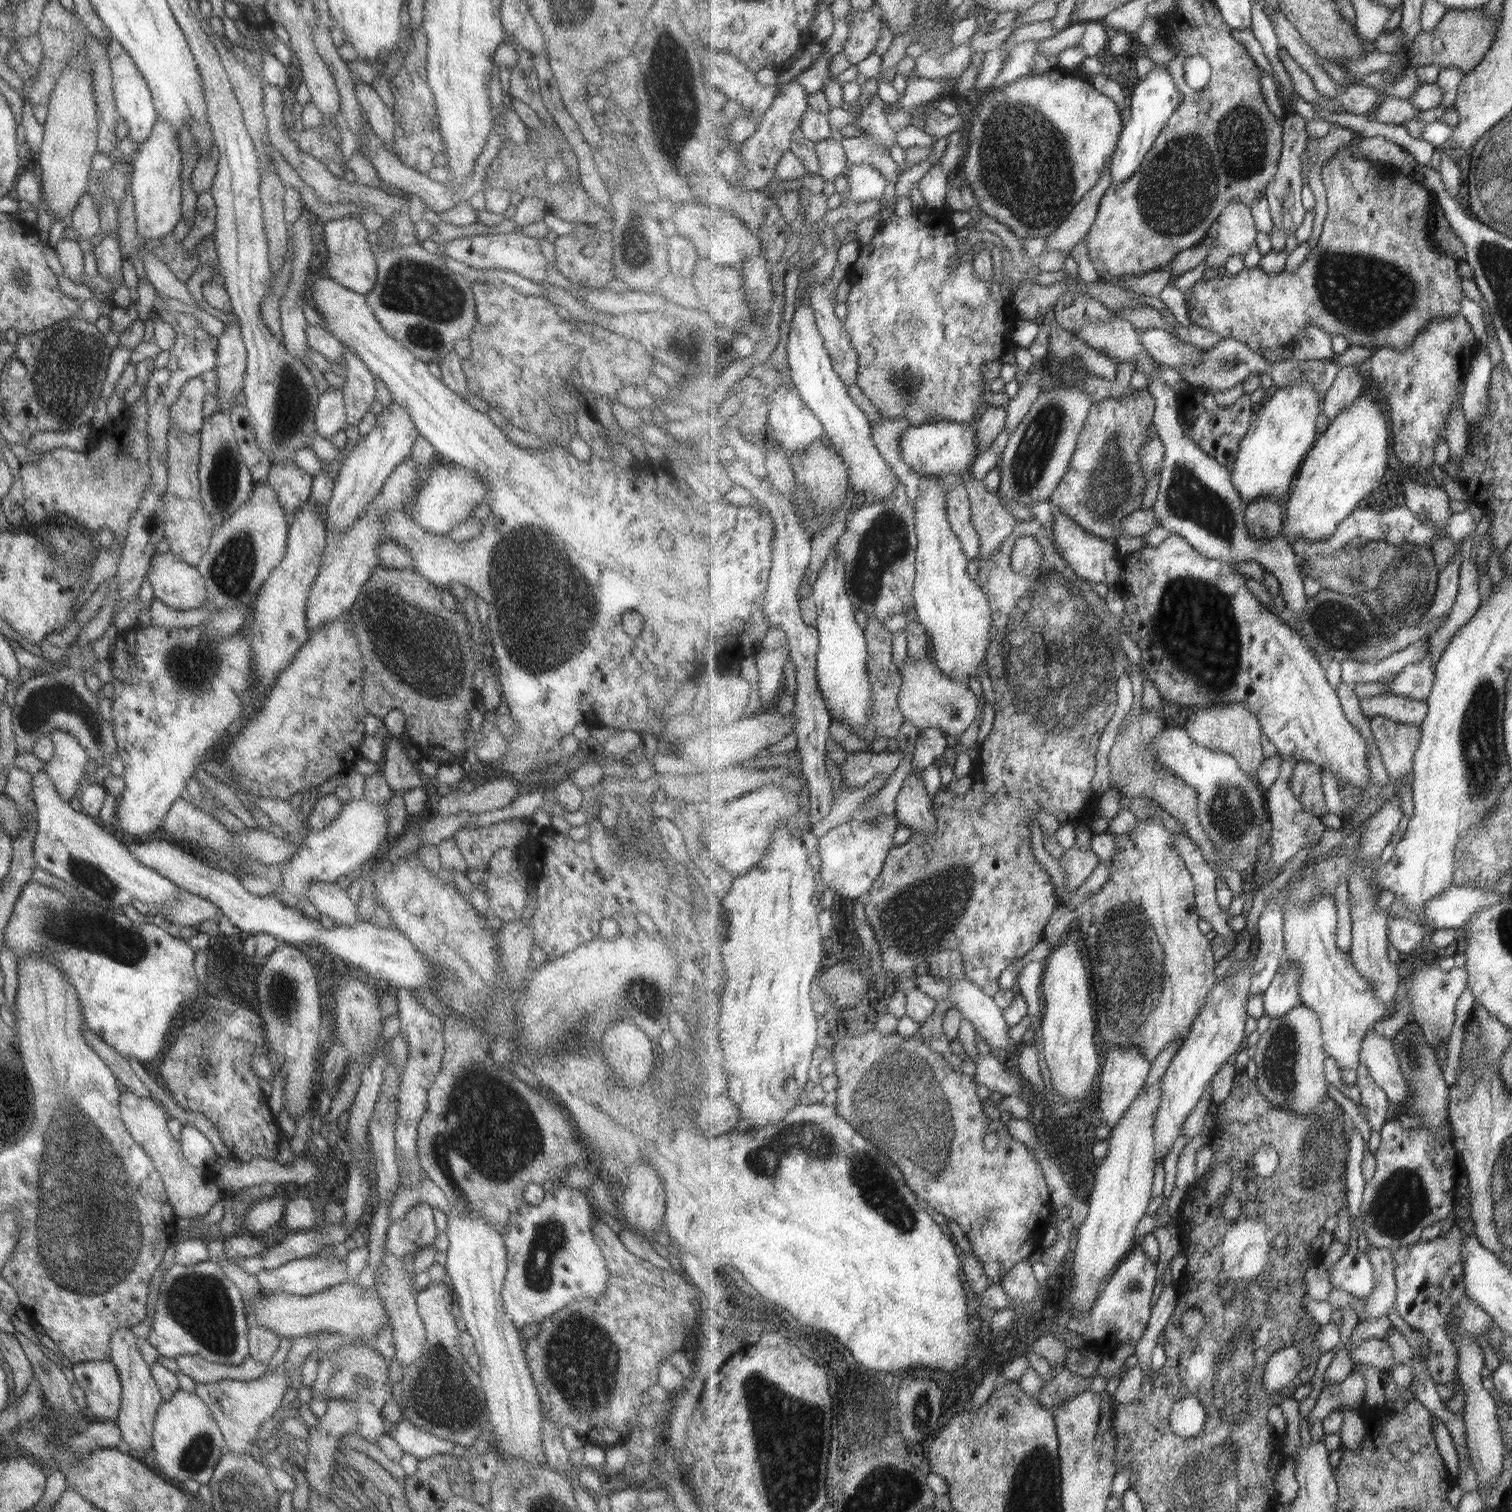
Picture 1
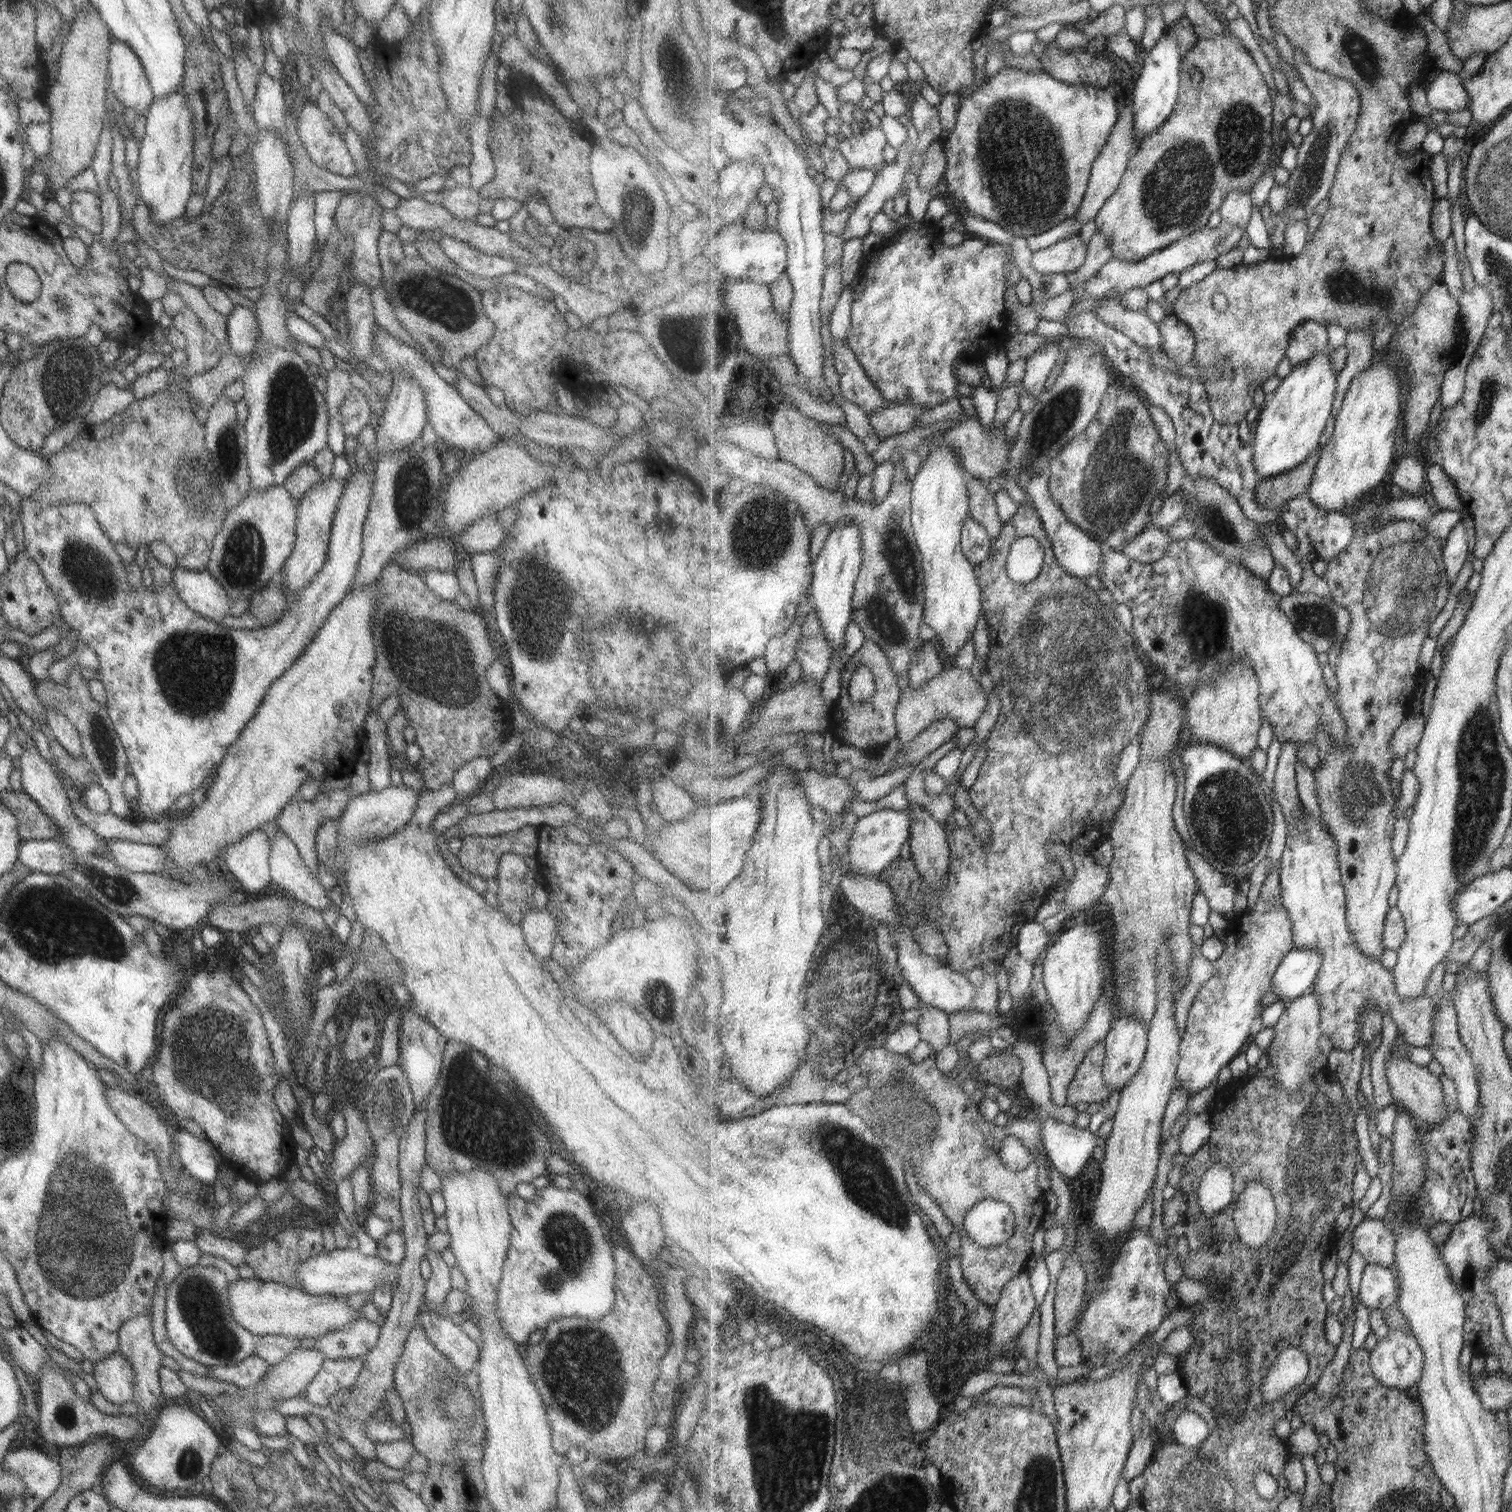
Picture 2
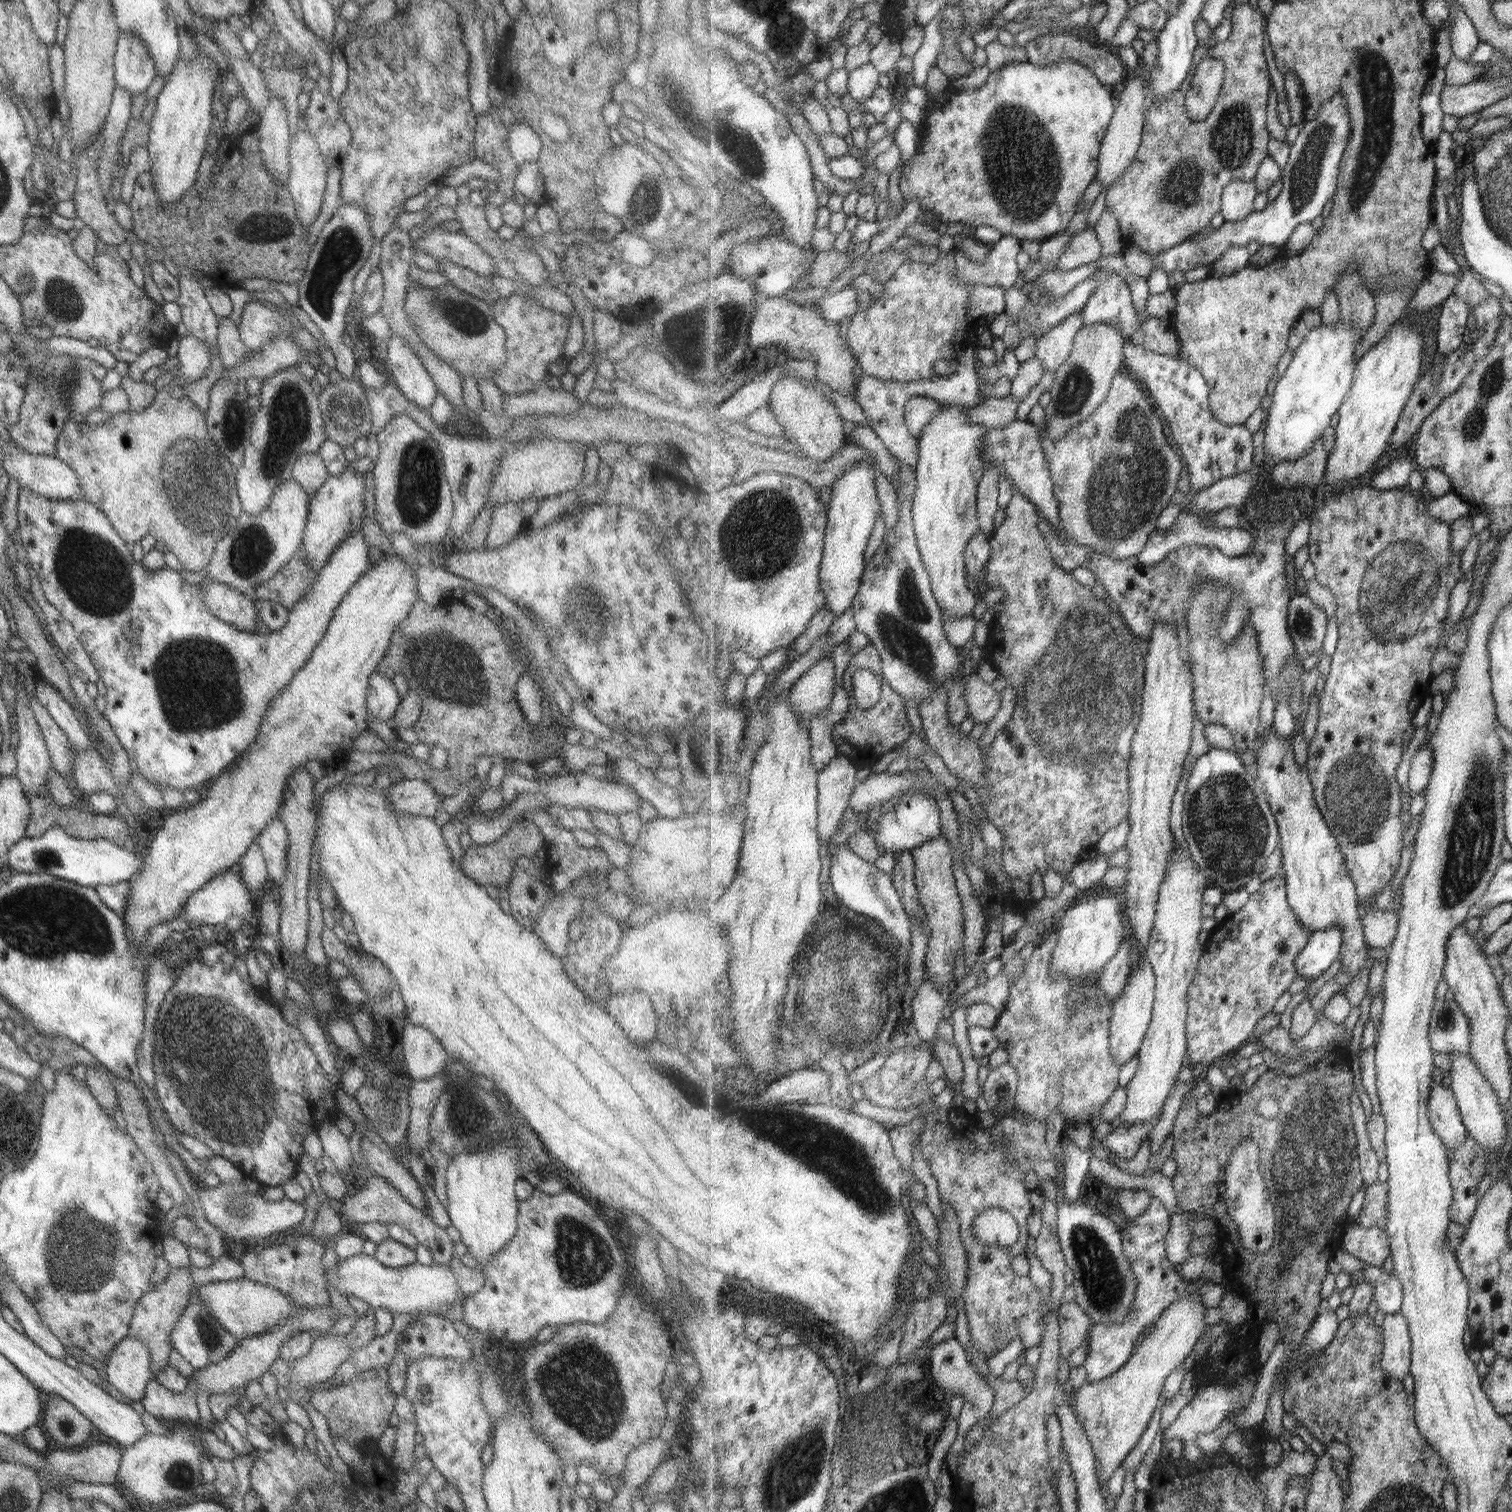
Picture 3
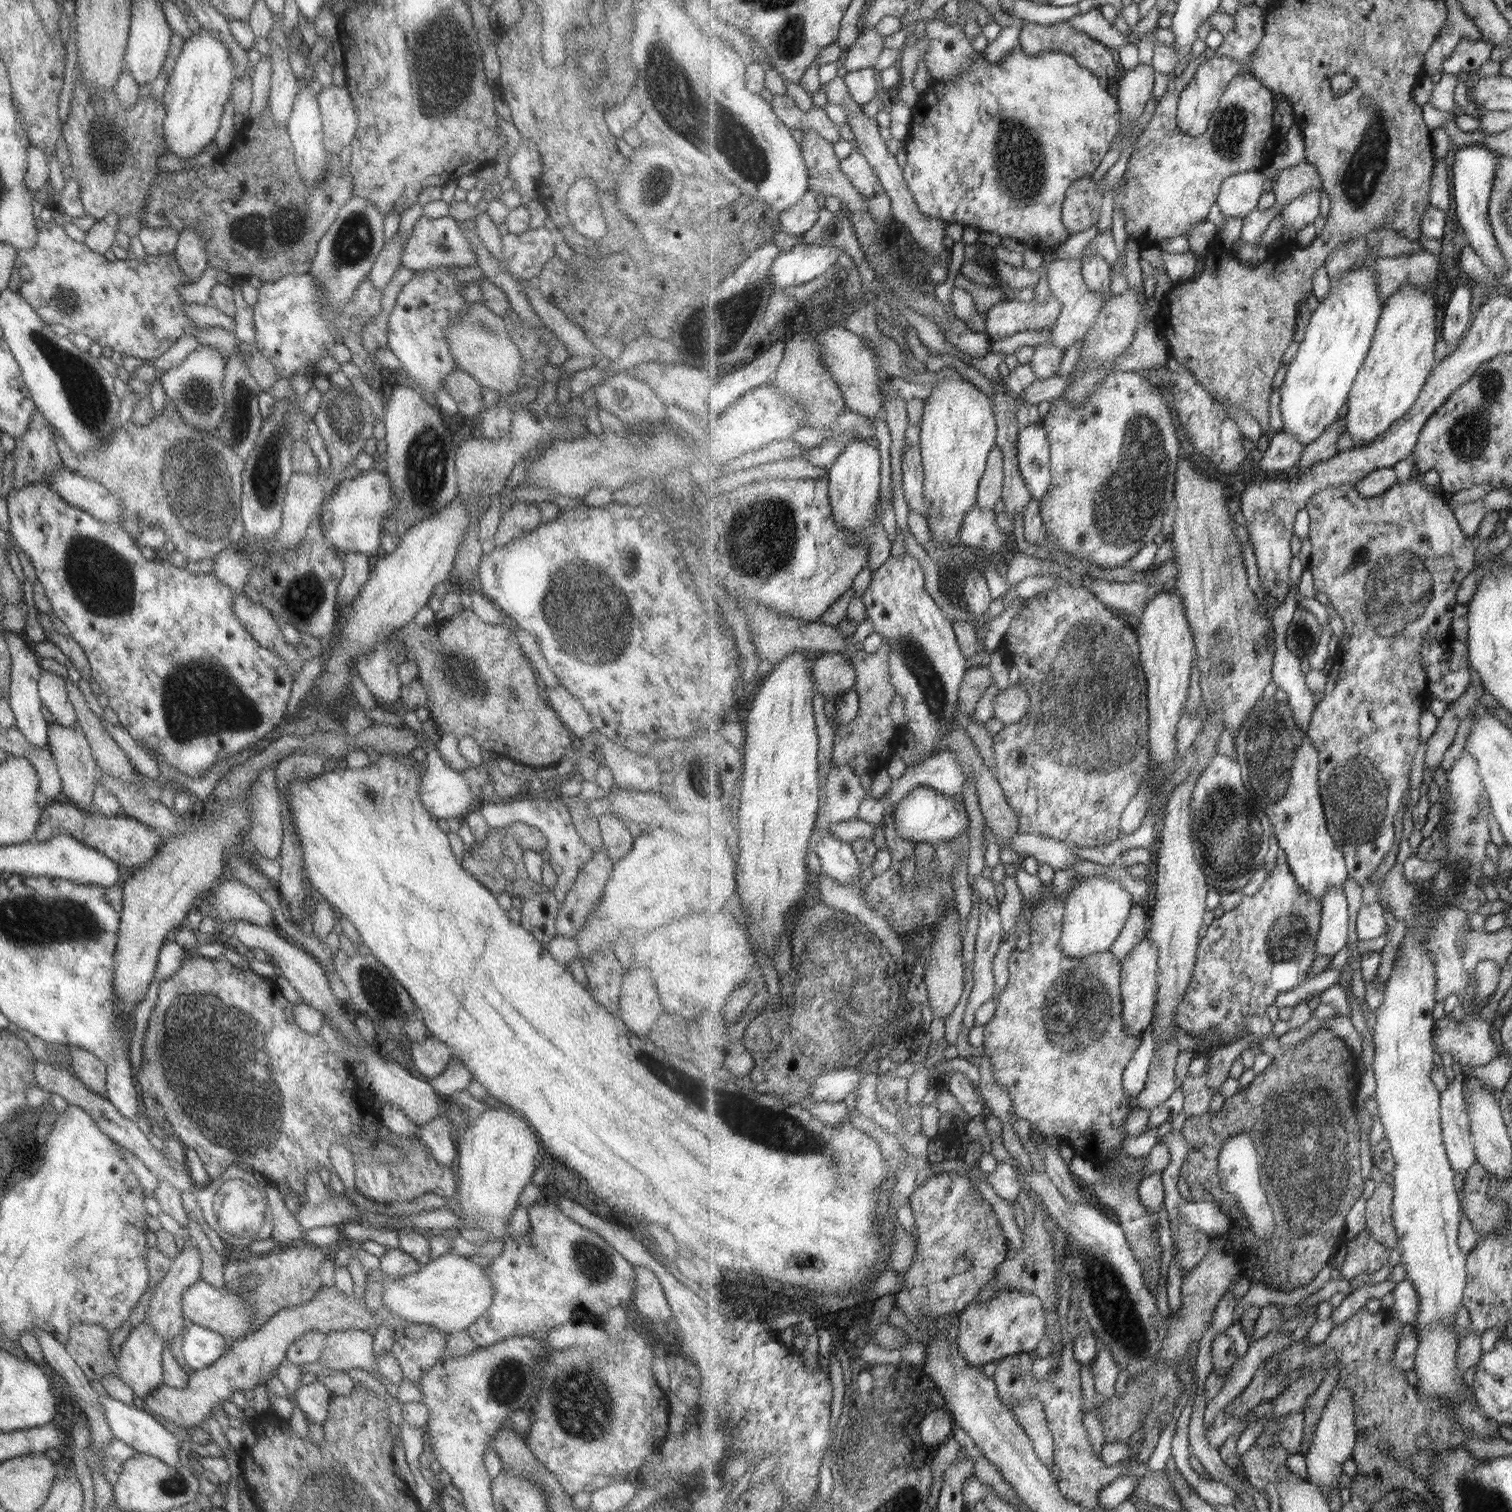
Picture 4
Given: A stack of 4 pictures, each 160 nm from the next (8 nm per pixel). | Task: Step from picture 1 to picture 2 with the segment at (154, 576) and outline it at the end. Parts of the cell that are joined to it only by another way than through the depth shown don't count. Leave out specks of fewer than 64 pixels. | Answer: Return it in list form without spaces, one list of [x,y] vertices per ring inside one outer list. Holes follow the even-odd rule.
[[[175,567],[171,571],[169,583],[187,608],[214,623],[228,616],[232,602],[207,570],[195,572]]]

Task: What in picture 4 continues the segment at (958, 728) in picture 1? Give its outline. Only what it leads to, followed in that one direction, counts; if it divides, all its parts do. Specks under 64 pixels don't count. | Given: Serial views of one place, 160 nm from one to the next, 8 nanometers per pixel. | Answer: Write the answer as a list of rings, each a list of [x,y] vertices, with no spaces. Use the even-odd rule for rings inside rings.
[[[1020,683],[1011,685],[995,698],[995,718],[1004,725],[1019,722],[1030,711],[1031,699],[1029,691]]]

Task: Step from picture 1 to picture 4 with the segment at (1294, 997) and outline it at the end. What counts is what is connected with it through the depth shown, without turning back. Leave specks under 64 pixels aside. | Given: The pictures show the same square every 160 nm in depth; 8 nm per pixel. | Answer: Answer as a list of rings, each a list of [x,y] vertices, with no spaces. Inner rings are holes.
[[[1331,887],[1322,896],[1322,924],[1315,948],[1318,956],[1335,956],[1349,942],[1349,902],[1343,887]]]

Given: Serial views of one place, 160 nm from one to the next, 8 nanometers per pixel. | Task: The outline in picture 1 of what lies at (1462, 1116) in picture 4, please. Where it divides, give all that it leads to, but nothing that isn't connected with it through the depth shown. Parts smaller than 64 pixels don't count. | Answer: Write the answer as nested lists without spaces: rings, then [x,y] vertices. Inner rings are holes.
[[[1370,1030],[1363,1041],[1362,1062],[1369,1067],[1373,1080],[1388,1094],[1389,1100],[1405,1106],[1411,1096],[1409,1082],[1403,1076],[1402,1064],[1392,1039]]]

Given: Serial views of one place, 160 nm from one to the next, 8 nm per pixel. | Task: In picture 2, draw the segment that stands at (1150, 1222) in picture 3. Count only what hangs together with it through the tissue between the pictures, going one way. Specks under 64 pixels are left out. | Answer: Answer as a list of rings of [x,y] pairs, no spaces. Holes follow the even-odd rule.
[[[1131,1230],[1126,1241],[1116,1248],[1115,1261],[1111,1268],[1109,1279],[1099,1288],[1099,1293],[1093,1296],[1090,1304],[1085,1308],[1081,1321],[1077,1325],[1075,1336],[1081,1340],[1084,1362],[1091,1369],[1113,1365],[1125,1359],[1129,1353],[1143,1342],[1148,1334],[1153,1334],[1167,1317],[1167,1303],[1175,1284],[1167,1280],[1165,1267],[1161,1266],[1161,1246],[1151,1230]]]

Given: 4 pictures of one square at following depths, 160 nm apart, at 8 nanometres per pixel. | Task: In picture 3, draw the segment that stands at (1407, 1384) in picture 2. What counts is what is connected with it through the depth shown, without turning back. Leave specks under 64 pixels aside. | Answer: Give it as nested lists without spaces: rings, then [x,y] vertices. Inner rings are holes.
[[[1402,1313],[1386,1314],[1382,1329],[1385,1344],[1382,1367],[1395,1378],[1405,1378],[1413,1362],[1407,1318]]]

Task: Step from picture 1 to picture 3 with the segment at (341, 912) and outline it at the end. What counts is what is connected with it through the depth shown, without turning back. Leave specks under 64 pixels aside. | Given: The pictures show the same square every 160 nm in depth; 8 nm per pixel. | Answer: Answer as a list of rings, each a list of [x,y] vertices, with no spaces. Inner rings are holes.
[[[277,816],[261,830],[254,842],[264,859],[268,883],[281,884],[287,866],[287,833]]]

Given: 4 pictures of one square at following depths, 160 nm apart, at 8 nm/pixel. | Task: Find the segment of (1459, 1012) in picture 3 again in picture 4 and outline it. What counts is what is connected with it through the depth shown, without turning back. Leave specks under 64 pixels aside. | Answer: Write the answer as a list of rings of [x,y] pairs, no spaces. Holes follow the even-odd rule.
[[[1457,1011],[1444,1014],[1436,1022],[1435,1032],[1435,1044],[1436,1050],[1440,1053],[1446,1052],[1451,1056],[1456,1056],[1459,1063],[1462,1065],[1471,1066],[1487,1066],[1491,1064],[1495,1058],[1504,1054],[1501,1050],[1501,1046],[1495,1042],[1495,1037],[1491,1034],[1491,1021],[1482,1020],[1479,1017],[1479,1013],[1473,1013],[1470,1017],[1462,1015]],[[1454,1013],[1453,1015],[1451,1015]],[[1460,1015],[1464,1018],[1465,1023],[1459,1024]]]

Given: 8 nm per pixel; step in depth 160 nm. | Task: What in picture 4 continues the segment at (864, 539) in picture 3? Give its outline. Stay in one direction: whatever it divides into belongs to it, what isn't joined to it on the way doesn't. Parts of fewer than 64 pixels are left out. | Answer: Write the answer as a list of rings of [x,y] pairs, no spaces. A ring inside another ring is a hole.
[[[856,440],[850,442],[847,450],[831,469],[828,470],[827,481],[830,488],[831,504],[838,525],[854,535],[863,537],[870,544],[870,567],[881,568],[891,557],[891,540],[883,528],[879,512],[879,492],[881,492],[881,456],[879,450],[869,441]]]

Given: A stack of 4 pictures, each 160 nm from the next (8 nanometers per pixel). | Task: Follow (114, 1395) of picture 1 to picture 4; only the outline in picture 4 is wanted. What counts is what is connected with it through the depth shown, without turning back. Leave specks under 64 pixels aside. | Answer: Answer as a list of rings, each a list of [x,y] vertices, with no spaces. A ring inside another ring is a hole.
[[[139,1324],[131,1329],[123,1341],[123,1345],[119,1348],[119,1353],[115,1358],[115,1364],[119,1380],[133,1391],[134,1396],[143,1399],[161,1384],[161,1356],[165,1347],[163,1340],[147,1324]]]

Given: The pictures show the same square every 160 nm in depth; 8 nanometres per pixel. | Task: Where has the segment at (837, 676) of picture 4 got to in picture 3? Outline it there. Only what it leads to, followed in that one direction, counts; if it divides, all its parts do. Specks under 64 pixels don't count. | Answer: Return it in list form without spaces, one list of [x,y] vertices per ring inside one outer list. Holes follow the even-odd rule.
[[[831,656],[820,658],[789,689],[790,701],[800,721],[810,722],[831,706],[837,691],[836,664]]]

